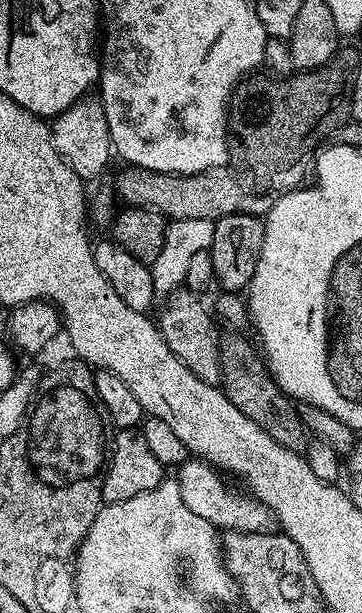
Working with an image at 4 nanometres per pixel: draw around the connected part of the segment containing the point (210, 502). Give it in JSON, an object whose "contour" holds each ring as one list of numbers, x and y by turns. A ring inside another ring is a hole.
{"contour":[[202,459,187,460,191,461,183,461,178,466,177,480,181,487,181,499,185,499,189,511,193,511,193,515,201,515,201,519,205,519,219,531,262,533,272,528,273,518,266,505,262,505,246,492,243,492,244,494,234,493,222,481,224,478,214,465,208,465]]}

